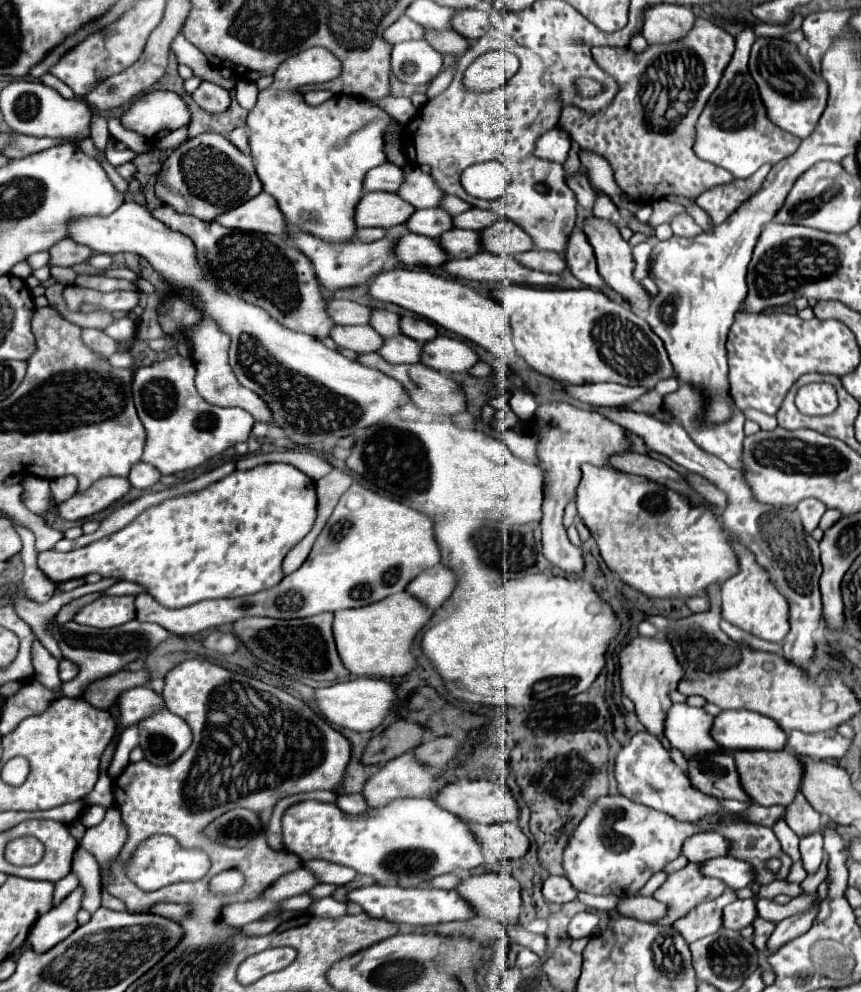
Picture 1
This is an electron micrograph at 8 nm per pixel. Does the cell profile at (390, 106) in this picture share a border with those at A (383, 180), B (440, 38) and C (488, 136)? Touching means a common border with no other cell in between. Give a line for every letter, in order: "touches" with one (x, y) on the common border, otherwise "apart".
A: apart
B: apart
C: touches (410, 120)

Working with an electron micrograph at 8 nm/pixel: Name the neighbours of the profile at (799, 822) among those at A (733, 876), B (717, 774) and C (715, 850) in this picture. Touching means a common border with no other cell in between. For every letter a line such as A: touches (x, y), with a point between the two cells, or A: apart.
A: apart
B: apart
C: apart

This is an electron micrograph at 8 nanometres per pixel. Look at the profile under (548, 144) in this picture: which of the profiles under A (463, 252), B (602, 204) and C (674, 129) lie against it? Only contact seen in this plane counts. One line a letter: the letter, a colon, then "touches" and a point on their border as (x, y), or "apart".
A: apart
B: apart
C: touches (566, 133)

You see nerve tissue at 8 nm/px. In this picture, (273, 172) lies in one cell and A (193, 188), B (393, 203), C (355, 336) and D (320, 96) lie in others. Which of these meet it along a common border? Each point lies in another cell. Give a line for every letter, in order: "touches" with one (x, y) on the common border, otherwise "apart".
A: touches (255, 171)
B: touches (355, 209)
C: apart
D: touches (314, 105)

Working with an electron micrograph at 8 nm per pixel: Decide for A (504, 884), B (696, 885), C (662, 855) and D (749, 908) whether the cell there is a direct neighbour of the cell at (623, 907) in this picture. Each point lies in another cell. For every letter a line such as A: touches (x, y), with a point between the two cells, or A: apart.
A: apart
B: touches (663, 902)
C: touches (629, 896)
D: apart

